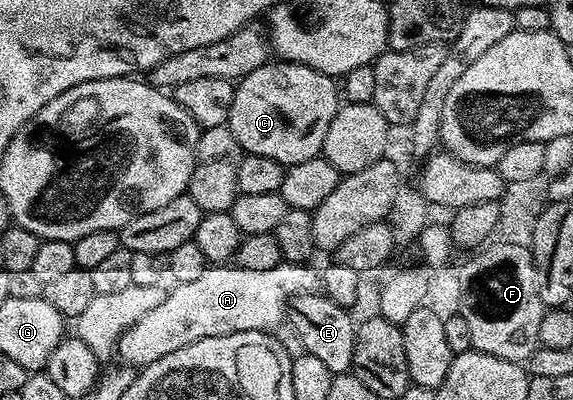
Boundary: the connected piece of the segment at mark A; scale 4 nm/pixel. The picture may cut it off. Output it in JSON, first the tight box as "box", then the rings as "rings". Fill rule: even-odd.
{"box":[116,263,320,367],"rings":[[[233,263],[207,267],[204,275],[192,283],[177,283],[171,288],[160,307],[152,307],[144,319],[132,323],[118,341],[116,357],[123,366],[145,367],[156,363],[180,347],[200,339],[232,335],[244,331],[274,331],[288,317],[288,306],[295,297],[317,293],[320,273],[309,264],[283,263],[268,271],[244,271]]]}

